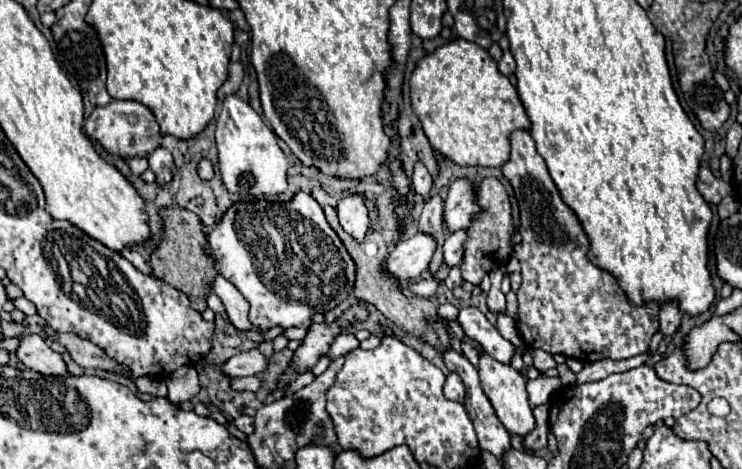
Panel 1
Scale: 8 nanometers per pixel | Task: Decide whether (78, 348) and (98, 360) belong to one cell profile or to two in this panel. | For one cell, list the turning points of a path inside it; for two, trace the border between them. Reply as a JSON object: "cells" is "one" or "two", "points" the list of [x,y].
{"cells":"one","points":[[94,361]]}

